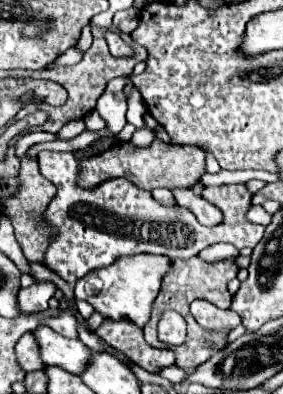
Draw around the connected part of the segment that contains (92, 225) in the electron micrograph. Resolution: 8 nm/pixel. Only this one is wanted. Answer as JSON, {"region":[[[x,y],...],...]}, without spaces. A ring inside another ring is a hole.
{"region":[[[39,152],[39,170],[41,174],[57,188],[57,194],[53,196],[53,200],[49,202],[49,206],[45,208],[45,212],[41,214],[41,228],[49,228],[51,234],[51,242],[45,250],[45,260],[43,264],[53,270],[57,276],[61,276],[67,284],[75,284],[81,276],[85,276],[91,270],[97,268],[105,268],[109,264],[113,264],[117,258],[121,256],[129,256],[129,254],[163,254],[169,256],[171,260],[175,258],[193,258],[197,256],[203,248],[211,246],[211,244],[219,244],[219,242],[227,242],[233,244],[237,250],[249,246],[255,248],[265,232],[263,226],[251,224],[247,222],[243,216],[247,212],[247,208],[251,206],[251,196],[249,192],[239,184],[239,186],[225,186],[225,188],[205,188],[203,196],[205,200],[213,202],[217,208],[221,208],[223,212],[223,222],[215,228],[205,228],[197,222],[197,218],[187,210],[187,208],[171,208],[171,206],[159,206],[149,190],[139,188],[137,184],[133,184],[127,178],[113,178],[113,180],[105,180],[93,188],[81,188],[75,180],[79,180],[79,158],[77,152]]]}

